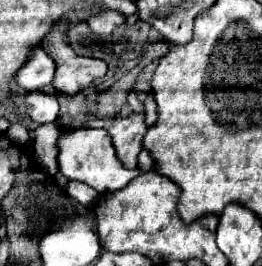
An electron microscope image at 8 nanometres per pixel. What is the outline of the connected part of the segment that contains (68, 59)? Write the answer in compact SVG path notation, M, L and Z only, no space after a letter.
M54 48L48 50L50 58L56 62L56 76L52 86L64 94L76 94L92 84L96 78L102 78L108 70L104 60L82 58L72 52L72 48Z

